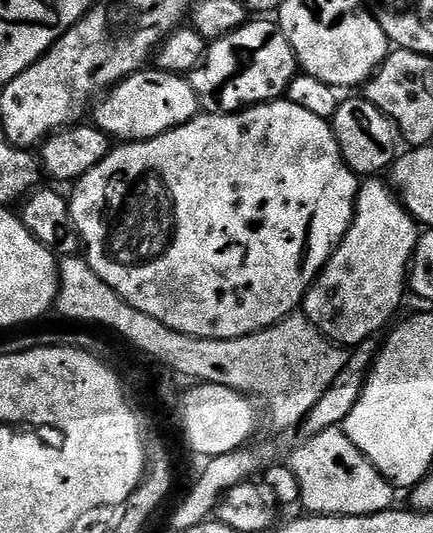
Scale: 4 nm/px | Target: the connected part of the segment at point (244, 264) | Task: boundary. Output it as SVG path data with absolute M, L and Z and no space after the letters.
M285 97L234 113L214 114L200 113L185 125L152 139L112 146L111 152L100 163L93 165L89 173L77 180L69 202L85 252L85 262L91 266L93 273L97 273L97 277L101 277L101 281L105 281L105 285L109 285L109 289L133 305L133 309L161 321L169 329L184 331L194 339L236 339L272 327L300 310L307 291L323 272L355 219L355 199L359 196L360 180L343 160L334 126L328 120L301 109L301 105L293 105Z

